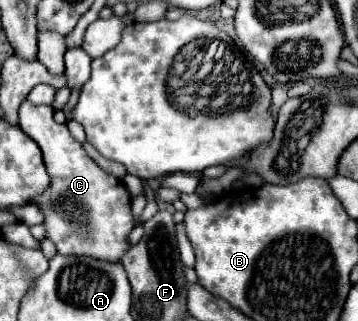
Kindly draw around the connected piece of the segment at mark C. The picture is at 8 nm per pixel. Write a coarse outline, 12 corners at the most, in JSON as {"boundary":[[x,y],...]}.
{"boundary":[[20,104],[50,186],[34,200],[58,254],[120,262],[136,226],[124,182]]}

